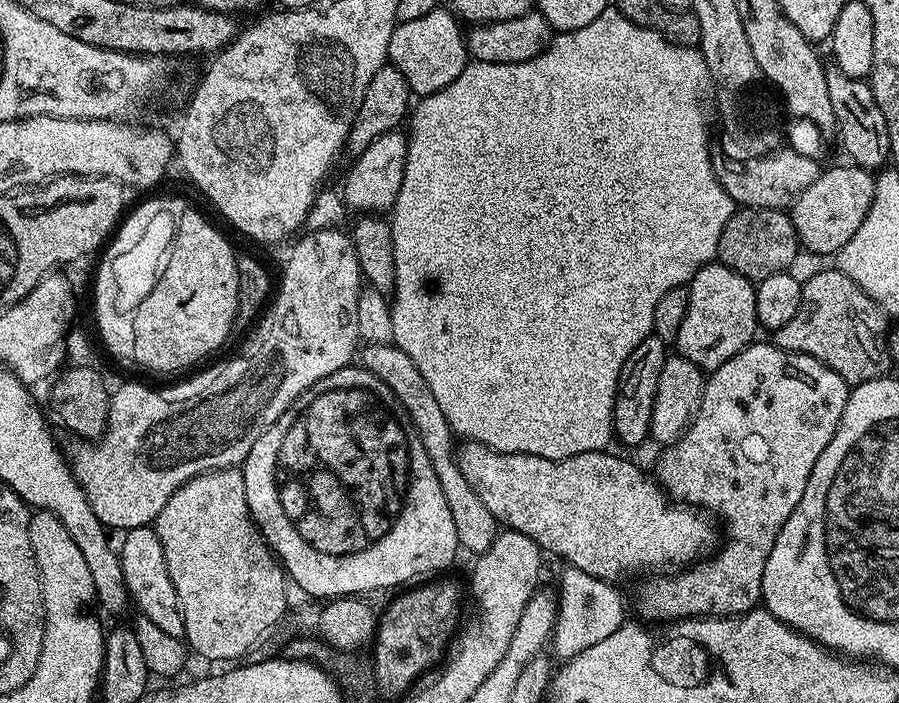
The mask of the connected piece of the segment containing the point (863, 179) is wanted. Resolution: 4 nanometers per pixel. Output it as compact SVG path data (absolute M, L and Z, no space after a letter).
M844 162L841 168L827 168L797 194L790 205L792 225L799 247L816 256L828 256L840 251L854 236L854 230L862 226L862 218L870 210L870 202L876 189L875 175L867 168L857 168Z

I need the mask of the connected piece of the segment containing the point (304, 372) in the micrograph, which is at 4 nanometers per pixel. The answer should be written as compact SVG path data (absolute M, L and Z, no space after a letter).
M339 227L328 229L318 229L316 231L305 231L304 237L292 248L292 253L288 256L288 261L284 264L284 273L278 276L278 287L274 292L274 299L270 304L268 316L268 329L265 330L265 340L257 346L256 352L249 356L240 356L237 360L232 360L205 388L197 390L193 396L184 396L181 400L167 400L164 396L159 396L152 388L147 388L144 384L124 384L120 389L111 393L108 402L108 425L104 428L104 434L95 442L76 442L70 452L70 467L76 480L82 486L94 514L104 525L105 529L120 528L127 530L130 528L146 528L155 521L157 514L170 502L174 490L182 487L190 478L201 476L204 472L213 472L219 468L235 468L243 465L244 459L250 454L254 442L268 429L288 407L297 400L314 382L334 374L338 370L349 367L353 363L358 352L358 345L361 343L358 334L358 294L362 287L362 277L358 264L358 256L355 254L353 239L347 231L342 231Z

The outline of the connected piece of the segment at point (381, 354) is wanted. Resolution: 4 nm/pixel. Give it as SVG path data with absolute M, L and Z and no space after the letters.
M365 343L359 349L358 364L382 382L386 382L386 386L390 386L390 390L404 407L405 416L416 427L418 438L422 438L422 446L426 446L426 454L430 454L434 474L438 474L438 482L442 482L442 494L446 494L446 506L450 506L450 518L454 518L454 530L458 530L458 542L461 549L465 553L472 552L471 554L490 550L490 546L496 541L498 535L498 525L494 514L490 514L490 510L482 506L482 498L478 498L470 482L466 482L466 474L462 474L456 461L458 444L454 439L450 422L446 422L446 414L442 414L442 409L438 407L434 394L430 394L430 386L426 386L426 378L422 378L418 366L410 362L410 354L406 354L393 343Z

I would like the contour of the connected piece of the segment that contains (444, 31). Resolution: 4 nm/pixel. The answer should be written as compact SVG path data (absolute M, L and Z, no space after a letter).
M441 6L422 14L422 18L399 21L390 34L388 64L406 78L409 93L417 97L429 96L454 82L470 62L465 33L460 32L461 21L455 11Z

